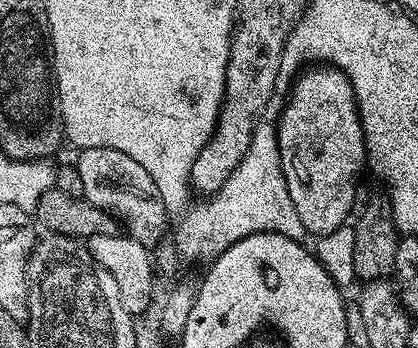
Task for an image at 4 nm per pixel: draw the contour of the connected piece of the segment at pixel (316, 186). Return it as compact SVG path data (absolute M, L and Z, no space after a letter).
M312 65L301 70L294 82L280 123L275 124L276 140L286 189L290 189L290 201L294 201L294 210L302 217L302 225L309 236L319 237L334 233L334 229L349 222L348 214L356 203L356 182L360 179L360 170L366 167L364 130L360 124L360 110L356 108L356 94L343 71L331 65Z

